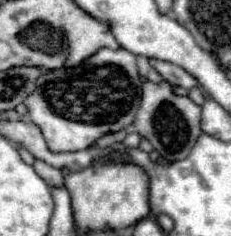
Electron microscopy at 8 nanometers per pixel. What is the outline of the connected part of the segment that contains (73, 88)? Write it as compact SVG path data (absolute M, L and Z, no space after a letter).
M102 49L94 53L86 63L74 67L74 69L58 69L58 71L46 71L42 79L38 79L38 87L30 99L26 99L28 115L30 119L42 129L44 139L50 147L50 151L82 151L92 147L102 135L116 133L120 129L126 129L134 123L138 107L142 99L142 79L138 75L136 55L126 49Z

